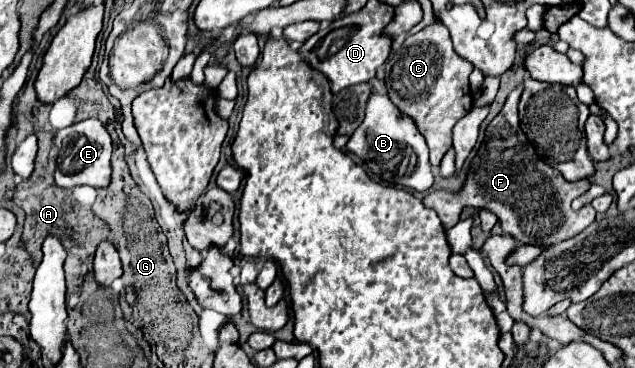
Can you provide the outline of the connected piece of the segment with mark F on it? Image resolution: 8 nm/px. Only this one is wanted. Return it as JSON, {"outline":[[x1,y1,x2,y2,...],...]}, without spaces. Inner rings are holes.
{"outline":[[523,84,511,90,501,112,489,124,481,150,471,162,463,190,459,194,437,190,423,198,423,204,437,212,447,230,460,221,461,210,465,206,475,206,493,212,499,218,503,232,513,236,517,242,549,246,577,236,595,220,597,212,591,204,583,206,579,212,571,210,571,200,583,194,589,188,589,182,567,182,555,168,547,166,541,158,537,158,531,142,521,132,517,116,521,92]]}

